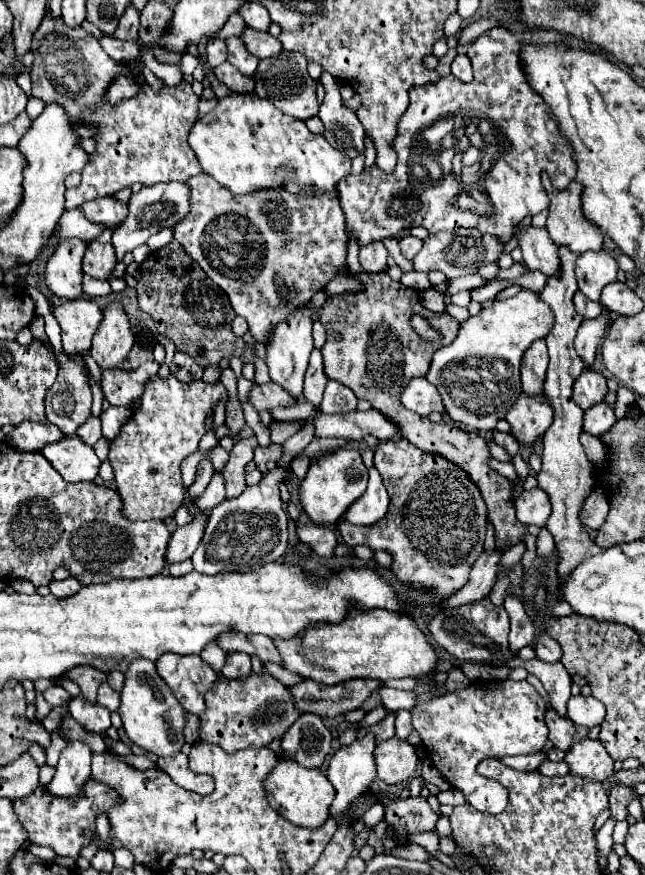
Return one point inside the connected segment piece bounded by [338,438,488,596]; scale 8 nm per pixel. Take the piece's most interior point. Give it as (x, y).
(434, 530)

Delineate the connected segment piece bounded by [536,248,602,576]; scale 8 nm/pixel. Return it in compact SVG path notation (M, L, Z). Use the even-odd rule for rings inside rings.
M560 248L560 262L562 262L562 276L560 278L550 278L544 292L540 294L540 298L554 310L556 314L556 322L550 330L550 334L544 338L548 344L548 354L550 354L550 366L548 366L548 374L546 374L546 384L544 384L544 392L548 398L548 404L552 406L554 412L554 422L552 426L546 430L546 434L542 436L542 472L536 476L538 480L538 488L542 488L552 504L552 514L548 518L546 528L552 532L556 548L558 548L558 574L566 576L568 572L572 572L574 566L578 566L584 558L590 558L594 554L600 554L602 548L598 548L594 544L594 540L588 536L586 528L582 526L578 514L580 508L584 504L584 500L588 498L588 494L594 490L594 464L586 458L586 452L578 440L580 436L580 428L582 428L582 416L584 410L580 406L576 406L576 402L572 400L572 384L574 380L580 376L580 372L586 368L582 358L576 354L574 350L574 338L578 334L578 328L582 324L584 318L580 318L574 310L572 298L578 290L576 286L576 278L574 278L574 262L576 262L576 254L572 254L568 248Z

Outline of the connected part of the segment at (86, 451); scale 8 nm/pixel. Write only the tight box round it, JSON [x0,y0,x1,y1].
[40,436,100,482]

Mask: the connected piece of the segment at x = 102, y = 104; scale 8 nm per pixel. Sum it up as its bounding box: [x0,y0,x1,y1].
[30,16,200,208]

